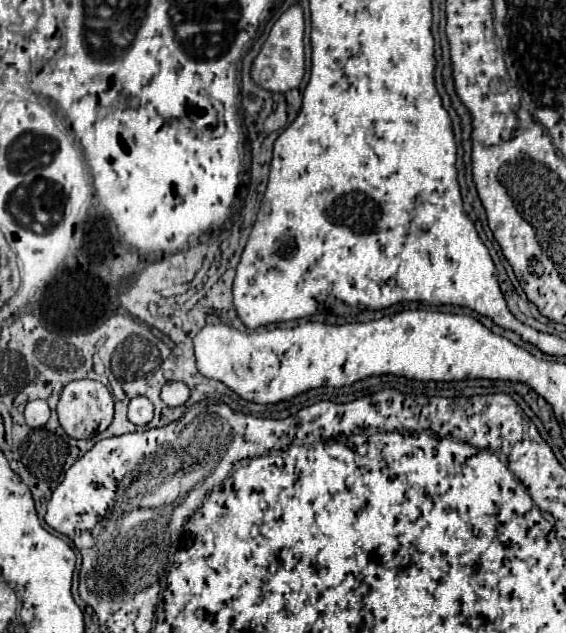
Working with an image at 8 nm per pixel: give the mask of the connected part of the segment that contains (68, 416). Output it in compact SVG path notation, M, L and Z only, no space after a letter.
M89 379L71 381L61 391L61 399L57 403L57 415L59 415L61 427L65 429L67 435L71 435L73 439L91 439L91 437L103 433L111 425L113 397L111 397L109 389L99 381L89 381Z

